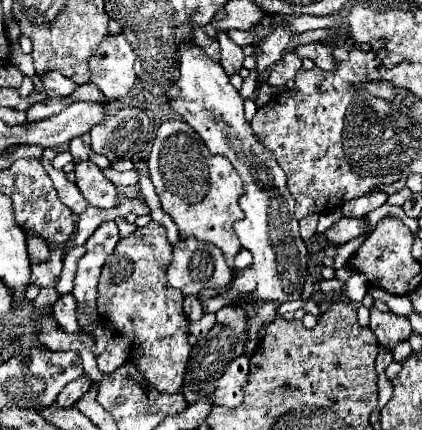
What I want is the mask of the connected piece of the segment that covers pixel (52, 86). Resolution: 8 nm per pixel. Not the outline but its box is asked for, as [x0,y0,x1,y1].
[42,72,78,96]

